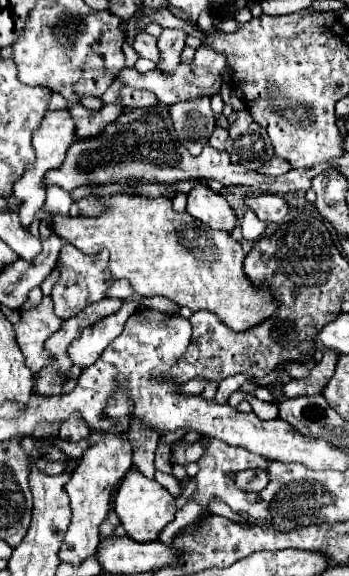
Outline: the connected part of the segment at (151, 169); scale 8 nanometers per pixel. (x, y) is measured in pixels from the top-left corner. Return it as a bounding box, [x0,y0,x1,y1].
[48,105,328,193]

